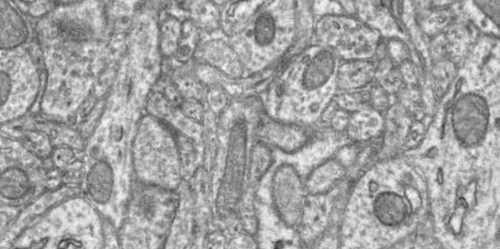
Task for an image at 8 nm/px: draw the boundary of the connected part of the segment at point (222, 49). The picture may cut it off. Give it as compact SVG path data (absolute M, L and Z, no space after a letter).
M222 40L199 41L193 60L196 64L208 64L231 78L247 78L252 74L243 67L232 48Z

